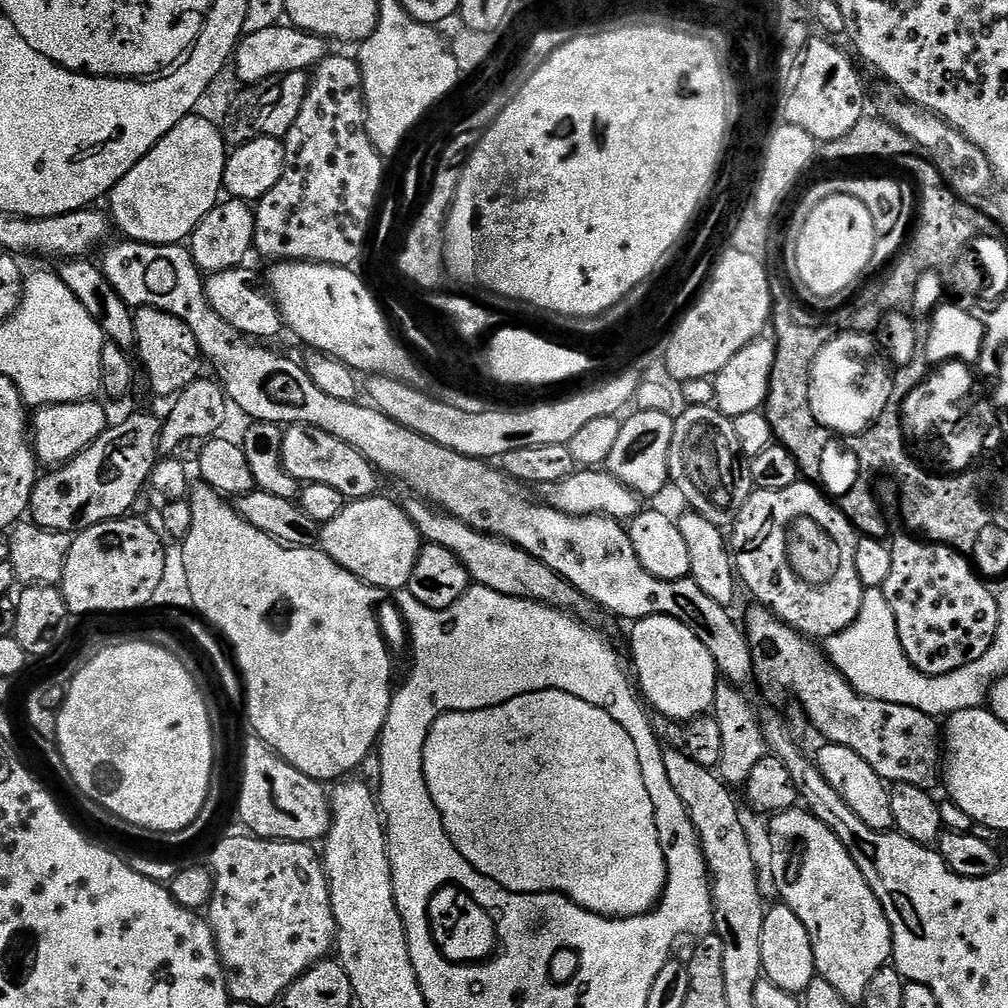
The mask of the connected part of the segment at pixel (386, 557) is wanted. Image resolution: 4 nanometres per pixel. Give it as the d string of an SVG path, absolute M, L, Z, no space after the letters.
M377 494L345 503L342 514L330 518L330 522L319 529L318 544L327 556L359 580L373 584L375 588L404 590L420 557L422 537L403 507L396 505L395 508L383 494Z

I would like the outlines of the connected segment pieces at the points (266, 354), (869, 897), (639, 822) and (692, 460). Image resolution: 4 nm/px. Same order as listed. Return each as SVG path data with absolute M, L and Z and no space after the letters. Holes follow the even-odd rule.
M120 242L124 244L116 244L108 253L104 256L104 262L102 261L102 269L106 276L109 279L110 284L113 286L114 290L118 290L118 298L122 298L122 302L126 302L129 308L135 310L137 308L157 308L163 312L168 312L174 318L178 318L186 326L190 326L190 334L194 334L194 338L198 342L200 347L200 355L205 361L208 360L210 363L216 367L216 372L218 375L219 383L223 387L223 391L227 396L227 399L231 401L233 405L236 404L245 412L249 417L247 418L252 422L259 422L261 424L279 424L281 426L291 426L293 424L305 424L306 426L314 426L318 430L326 430L326 434L330 434L334 438L338 438L342 442L346 442L351 448L356 448L364 457L372 464L373 468L376 469L377 473L383 474L384 472L388 476L393 476L396 480L401 480L406 487L409 488L409 493L415 494L419 499L428 501L429 504L435 506L439 511L453 516L455 520L461 520L462 522L470 525L474 530L479 532L484 532L487 536L497 536L500 540L508 540L514 546L518 546L522 550L526 550L526 554L533 556L538 562L542 562L546 566L550 566L550 570L554 570L556 573L563 578L563 580L569 580L573 586L579 590L579 592L587 598L589 601L592 600L596 604L601 604L608 612L613 612L616 616L621 616L622 619L628 620L627 622L635 622L641 620L642 618L650 618L651 616L669 616L670 618L678 618L678 622L682 622L682 626L690 626L690 630L694 630L694 634L698 634L698 642L702 642L702 646L706 646L706 650L710 650L710 658L714 658L716 663L717 673L727 683L733 686L744 686L744 683L748 679L753 679L754 676L754 665L752 663L752 646L748 643L748 637L746 635L745 629L740 628L738 625L732 621L732 616L728 613L729 609L725 605L714 602L714 598L709 598L695 582L690 578L685 578L682 580L659 580L654 578L651 574L644 571L643 566L640 565L640 559L636 557L636 551L634 550L634 542L630 538L627 527L621 521L611 520L609 516L571 516L570 514L562 514L558 510L548 507L546 504L537 502L535 499L527 500L522 493L519 492L521 489L517 487L515 483L503 471L497 470L495 472L493 465L491 463L475 460L469 456L463 456L458 454L454 450L450 450L446 446L438 446L433 440L428 440L424 436L419 436L414 430L406 430L406 426L402 426L398 422L394 422L386 414L382 414L377 410L375 406L369 406L367 403L356 404L352 400L339 400L338 398L330 398L330 394L326 394L323 390L318 390L318 386L314 386L314 382L308 373L304 371L303 367L299 363L296 364L292 360L287 360L284 356L279 356L276 352L270 352L268 347L260 346L264 348L258 348L249 337L242 335L238 330L234 330L234 326L230 326L228 322L223 320L218 313L212 309L210 302L206 298L206 292L204 290L205 277L202 275L200 267L192 261L191 251L184 244L137 244L135 242Z
M800 806L777 812L769 820L772 820L768 824L768 840L772 843L772 880L780 891L779 899L798 914L802 926L806 926L806 934L810 934L817 976L826 978L849 1005L859 1005L874 974L892 959L890 922L862 870L858 870L854 858L850 858L846 846L842 846L830 826Z
M556 692L556 704L552 704L552 710L544 712L544 716L528 716L528 720L504 720L500 724L500 730L494 730L496 740L488 744L485 752L436 752L432 756L432 788L434 792L440 792L448 800L448 813L456 816L456 820L472 820L472 828L462 826L462 834L471 834L480 844L478 850L478 862L474 866L476 870L488 873L486 866L492 867L491 876L505 876L506 874L519 874L519 876L537 876L540 880L540 891L545 891L551 896L565 896L570 898L573 904L585 908L595 916L607 916L609 918L623 918L626 916L641 916L643 912L650 912L660 903L664 895L664 887L668 881L668 867L664 858L664 848L658 842L658 822L654 818L654 806L650 800L648 784L644 781L645 767L640 766L642 754L632 747L631 740L624 731L616 727L613 720L604 716L595 708L589 708L581 704L580 700L570 696L560 695ZM497 846L506 846L508 856L516 860L512 868L496 868L495 862L490 858L496 852ZM528 856L537 856L536 866L528 864Z
M706 405L685 407L681 416L675 417L674 438L670 442L670 458L668 459L668 474L671 483L678 486L686 496L691 511L702 514L710 522L721 528L727 529L736 523L738 514L746 502L746 498L754 491L754 485L746 467L745 457L740 454L738 438L734 434L731 419L721 414L720 409Z

